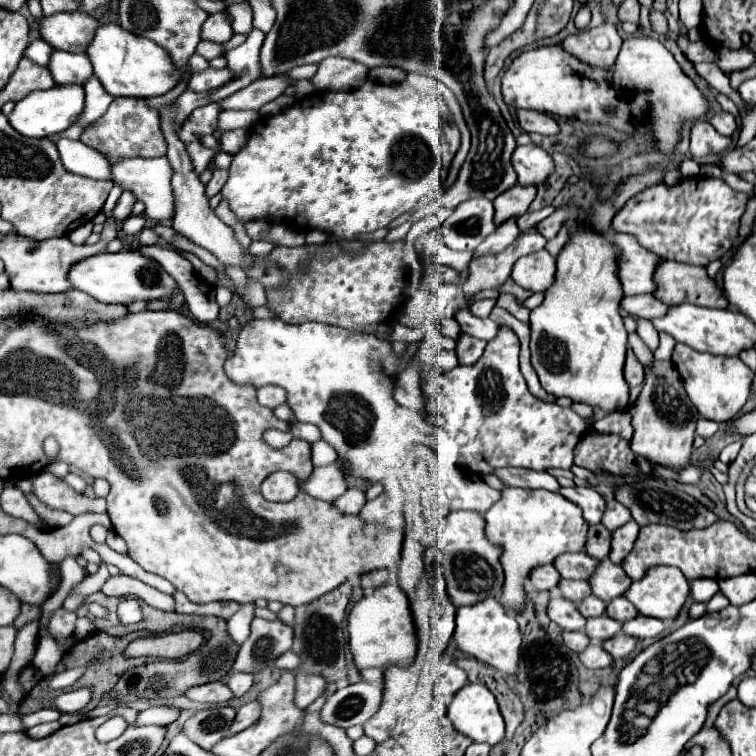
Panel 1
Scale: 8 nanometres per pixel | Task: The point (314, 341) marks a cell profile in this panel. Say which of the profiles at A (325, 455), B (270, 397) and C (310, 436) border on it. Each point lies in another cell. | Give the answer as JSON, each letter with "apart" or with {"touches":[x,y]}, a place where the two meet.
{"A":{"touches":[331,445]},"B":{"touches":[279,387]},"C":{"touches":[311,423]}}

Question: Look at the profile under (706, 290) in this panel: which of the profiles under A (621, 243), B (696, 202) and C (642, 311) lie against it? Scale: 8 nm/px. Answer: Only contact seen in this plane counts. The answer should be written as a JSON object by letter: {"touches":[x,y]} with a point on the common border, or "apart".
{"A":{"touches":[652,276]},"B":{"touches":[684,263]},"C":{"touches":[660,300]}}

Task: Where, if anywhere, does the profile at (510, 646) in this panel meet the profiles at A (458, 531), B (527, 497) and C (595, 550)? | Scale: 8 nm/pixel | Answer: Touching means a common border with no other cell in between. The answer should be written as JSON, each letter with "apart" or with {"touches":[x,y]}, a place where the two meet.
{"A":{"touches":[477,601]},"B":{"touches":[504,606]},"C":"apart"}

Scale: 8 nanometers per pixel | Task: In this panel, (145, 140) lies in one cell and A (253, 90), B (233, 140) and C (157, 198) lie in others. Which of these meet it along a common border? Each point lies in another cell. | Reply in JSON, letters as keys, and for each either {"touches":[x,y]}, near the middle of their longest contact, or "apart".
{"A":"apart","B":"apart","C":{"touches":[135,156]}}

